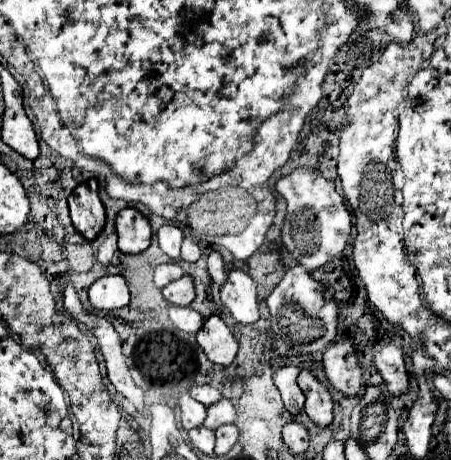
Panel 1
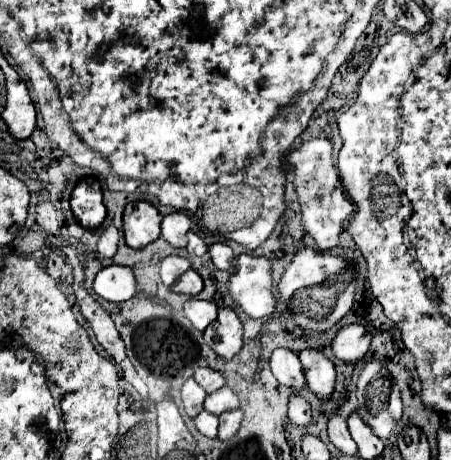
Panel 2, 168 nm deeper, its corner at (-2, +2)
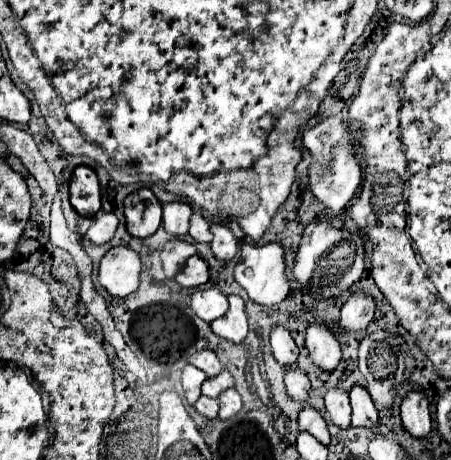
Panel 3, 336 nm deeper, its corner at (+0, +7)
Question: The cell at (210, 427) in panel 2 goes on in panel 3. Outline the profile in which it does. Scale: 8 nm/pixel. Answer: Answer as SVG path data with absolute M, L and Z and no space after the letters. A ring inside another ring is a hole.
M201 396L197 402L195 402L195 408L197 412L201 412L203 416L207 418L217 418L217 412L219 412L219 402L215 398L209 398L209 396Z

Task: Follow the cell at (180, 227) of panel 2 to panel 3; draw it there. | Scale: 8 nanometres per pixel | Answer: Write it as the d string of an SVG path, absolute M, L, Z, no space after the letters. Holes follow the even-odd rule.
M169 202L163 206L163 228L175 236L183 236L189 230L189 218L193 210L187 202Z

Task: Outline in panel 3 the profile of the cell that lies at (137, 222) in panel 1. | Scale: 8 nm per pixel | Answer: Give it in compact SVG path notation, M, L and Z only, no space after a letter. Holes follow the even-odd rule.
M139 188L125 198L125 218L131 236L153 236L161 224L161 202L149 188Z

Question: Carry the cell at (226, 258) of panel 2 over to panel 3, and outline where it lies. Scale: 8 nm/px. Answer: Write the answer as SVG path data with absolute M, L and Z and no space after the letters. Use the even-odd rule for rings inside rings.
M211 224L211 232L213 232L211 250L213 250L215 258L231 260L237 254L237 248L239 248L239 242L233 236L231 228L227 224Z

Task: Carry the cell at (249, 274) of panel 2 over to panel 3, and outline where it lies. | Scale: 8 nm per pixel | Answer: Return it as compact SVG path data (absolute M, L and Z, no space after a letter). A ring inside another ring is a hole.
M269 242L263 246L243 244L241 246L241 260L235 266L235 280L247 290L249 298L261 306L273 306L287 298L291 286L285 274L285 252L283 246L277 242Z

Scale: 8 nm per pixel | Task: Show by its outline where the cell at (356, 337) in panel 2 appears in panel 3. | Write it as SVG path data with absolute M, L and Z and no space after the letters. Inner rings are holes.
M353 292L341 308L339 324L347 332L363 334L367 324L373 320L373 312L375 312L373 296L363 294L363 292Z

